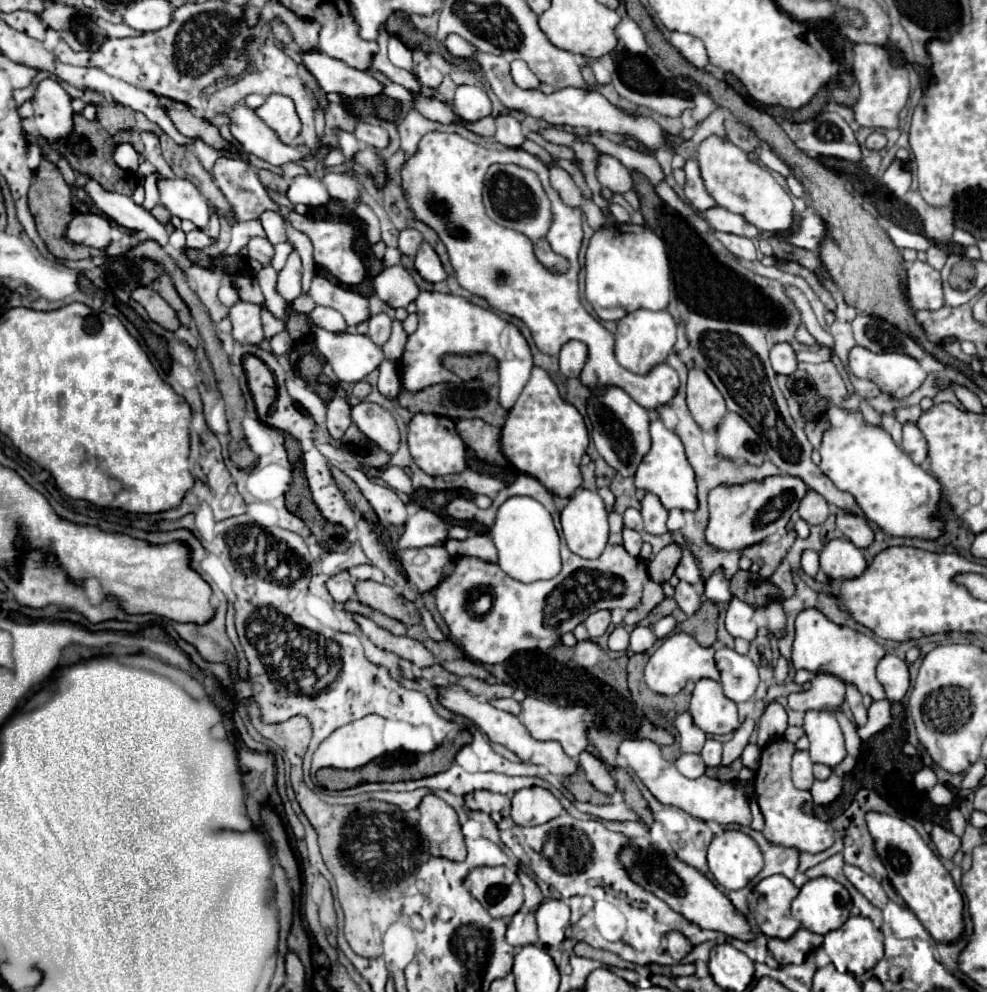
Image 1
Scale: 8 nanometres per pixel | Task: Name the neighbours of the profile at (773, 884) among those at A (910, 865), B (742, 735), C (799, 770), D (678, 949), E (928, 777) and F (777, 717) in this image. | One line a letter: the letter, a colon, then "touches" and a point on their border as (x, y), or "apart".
A: apart
B: apart
C: apart
D: apart
E: apart
F: apart

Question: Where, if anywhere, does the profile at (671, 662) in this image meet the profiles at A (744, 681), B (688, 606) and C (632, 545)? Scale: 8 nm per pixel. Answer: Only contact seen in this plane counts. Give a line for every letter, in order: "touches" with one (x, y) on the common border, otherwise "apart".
A: touches (715, 663)
B: apart
C: apart

